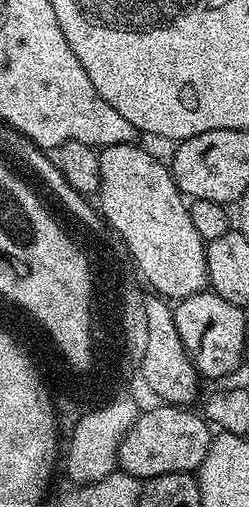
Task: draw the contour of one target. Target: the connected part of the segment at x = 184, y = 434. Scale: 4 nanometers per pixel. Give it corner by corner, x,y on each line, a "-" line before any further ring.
155,404
152,410
147,410
136,417
129,428
129,432
121,440
117,466
122,473
131,474
137,479
146,480
156,478
162,474
176,474
178,472
195,472
205,460
205,452
209,452
209,444
213,437
212,427
202,413
194,409
170,404

